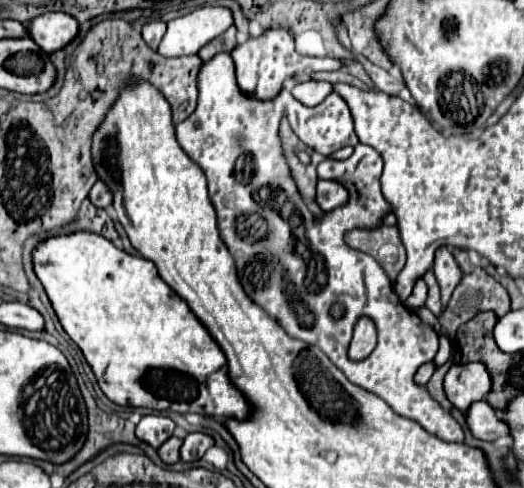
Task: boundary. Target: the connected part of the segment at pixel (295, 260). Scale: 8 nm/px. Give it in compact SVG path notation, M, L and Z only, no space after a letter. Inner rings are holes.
M227 52L215 54L209 62L203 62L197 84L197 108L187 120L177 124L177 142L207 176L209 198L217 212L221 238L235 258L239 280L249 298L277 320L289 336L321 348L329 360L343 370L349 382L383 398L399 416L419 422L429 434L445 442L463 442L463 430L455 418L437 406L425 386L417 386L414 382L417 368L435 358L439 336L429 324L401 304L397 294L393 294L393 284L385 270L381 270L371 256L351 250L343 240L354 228L381 226L385 215L392 211L381 192L381 156L373 148L357 144L359 140L347 102L331 94L319 106L307 108L285 88L279 98L271 98L271 102L249 98L237 86L235 66ZM283 112L287 112L289 124L299 140L326 157L343 146L357 144L347 160L327 158L319 166L319 176L323 180L335 180L349 192L348 203L327 212L325 218L313 218L281 154L277 132ZM263 190L267 190L269 196L263 194L261 198ZM291 206L295 216L285 214ZM335 302L347 308L341 320L329 316L329 308ZM361 316L375 322L379 340L365 360L351 362L347 358L347 348L351 332Z

